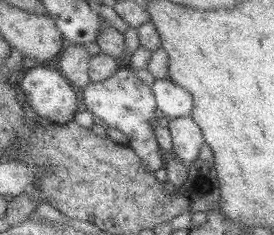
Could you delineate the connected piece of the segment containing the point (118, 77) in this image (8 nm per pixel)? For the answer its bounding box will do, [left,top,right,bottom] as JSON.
[82,64,165,173]

